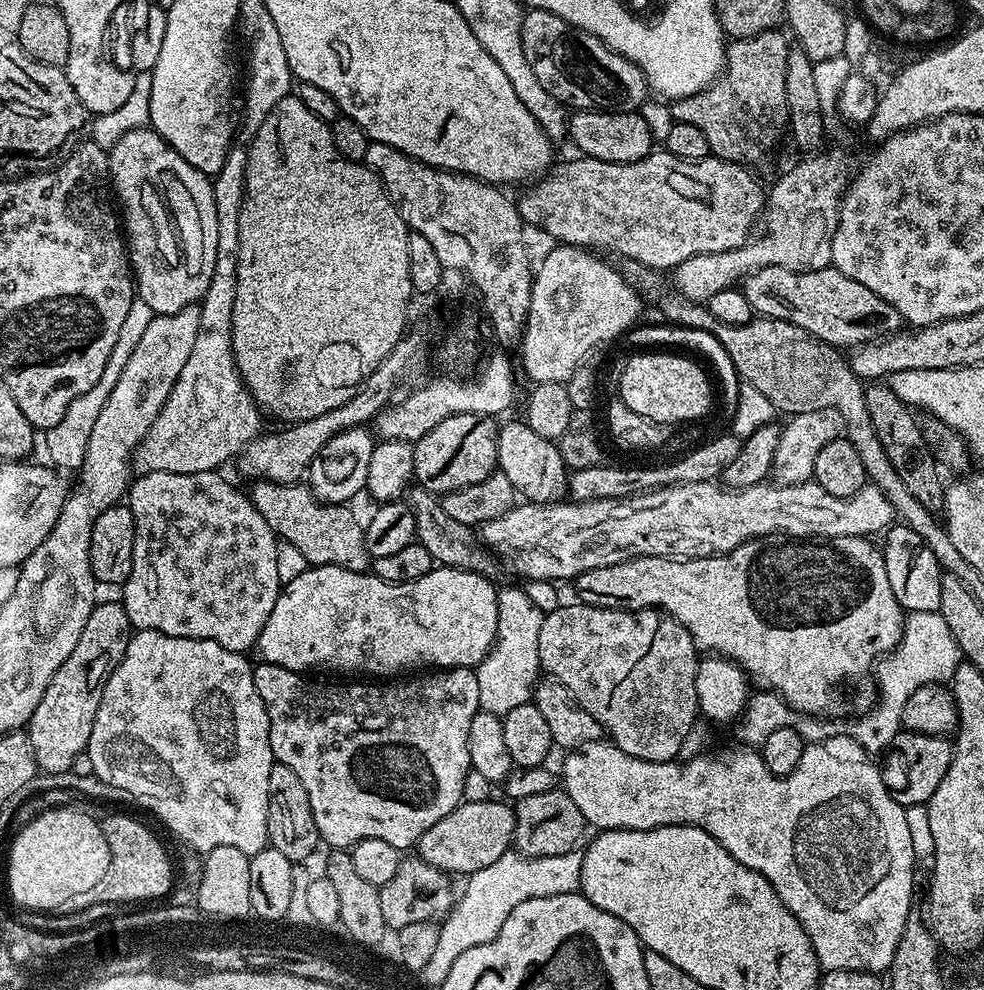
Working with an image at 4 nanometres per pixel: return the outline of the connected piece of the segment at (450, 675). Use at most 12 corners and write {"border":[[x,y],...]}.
{"border":[[257,663],[332,850],[462,800],[470,668],[319,684]]}

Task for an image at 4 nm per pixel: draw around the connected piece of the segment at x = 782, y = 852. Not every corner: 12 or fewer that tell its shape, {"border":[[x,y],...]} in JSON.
{"border":[[852,736],[569,751],[596,830],[689,824],[762,874],[824,970],[887,973],[918,857]]}

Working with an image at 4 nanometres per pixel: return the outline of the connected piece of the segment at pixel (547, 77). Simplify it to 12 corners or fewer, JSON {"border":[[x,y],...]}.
{"border":[[528,8],[522,54],[565,109],[634,112],[635,64]]}

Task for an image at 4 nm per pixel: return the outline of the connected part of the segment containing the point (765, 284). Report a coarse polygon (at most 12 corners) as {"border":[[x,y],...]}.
{"border":[[831,266],[744,277],[753,313],[837,350],[902,328],[898,310]]}

